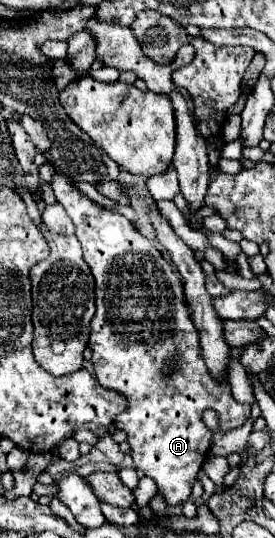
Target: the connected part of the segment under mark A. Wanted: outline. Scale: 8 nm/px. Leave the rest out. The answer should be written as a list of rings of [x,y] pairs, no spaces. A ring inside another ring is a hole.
[[[62,173],[54,175],[52,189],[56,199],[64,205],[66,213],[76,225],[76,237],[80,239],[80,245],[84,249],[84,261],[90,265],[96,279],[96,315],[90,323],[94,375],[102,387],[124,395],[128,401],[128,409],[114,419],[114,425],[116,429],[128,433],[130,455],[136,463],[136,469],[156,481],[158,495],[166,501],[166,505],[172,507],[184,503],[190,499],[196,473],[206,461],[212,443],[212,433],[204,425],[202,413],[206,409],[216,411],[220,431],[230,431],[240,427],[250,417],[250,407],[240,405],[232,397],[228,383],[216,383],[214,377],[208,373],[200,357],[198,331],[182,297],[182,281],[164,261],[152,241],[142,237],[126,217],[100,209],[98,203],[90,201],[84,193],[74,189]],[[172,357],[176,357],[178,363],[176,373],[172,377],[164,377],[162,369]]]

